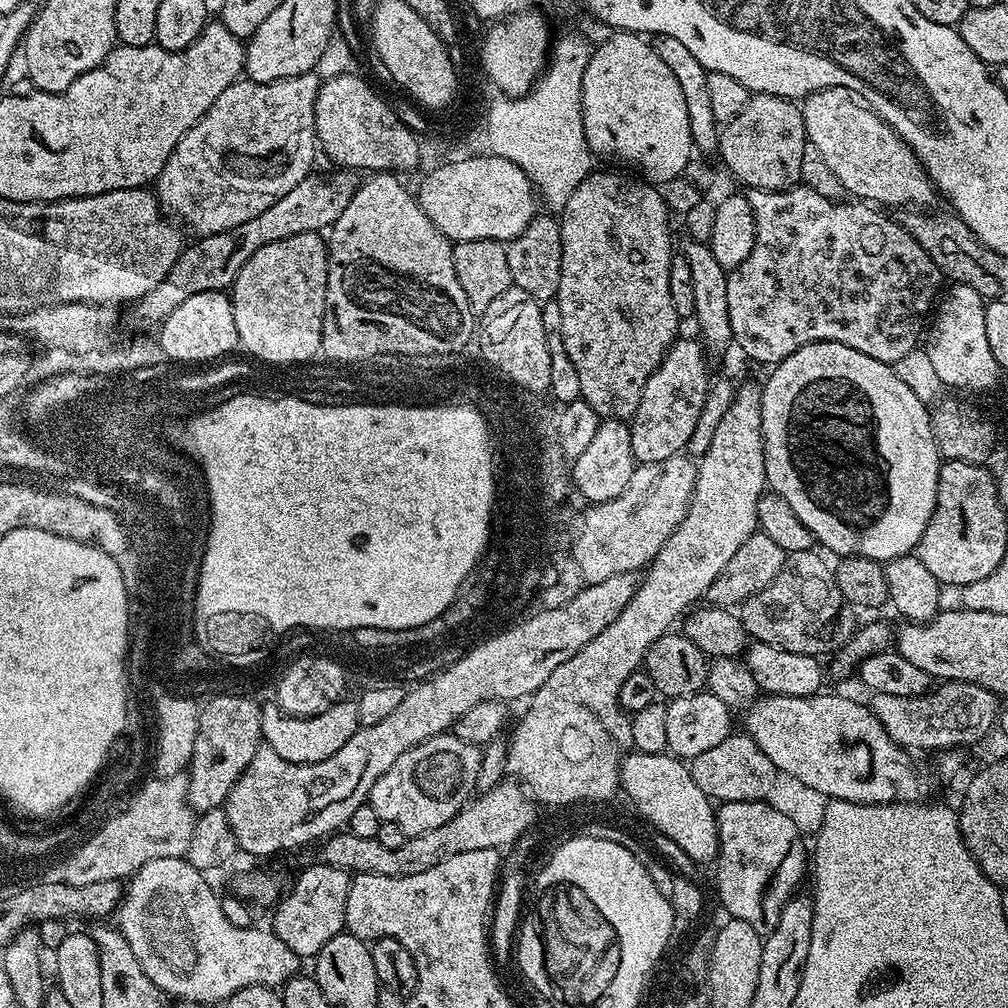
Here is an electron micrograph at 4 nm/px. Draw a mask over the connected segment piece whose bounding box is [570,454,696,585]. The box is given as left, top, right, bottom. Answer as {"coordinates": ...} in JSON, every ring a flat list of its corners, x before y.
{"coordinates":[[687,455,671,456,662,462,636,464,628,488,622,490,618,498,585,507,584,517,580,522,578,520,578,527,575,529,577,542,571,547,570,556,576,562,576,570,581,581,585,585,597,584,623,572,639,573,641,569,651,564,672,531,682,522,688,504,692,500,695,485,696,464]]}

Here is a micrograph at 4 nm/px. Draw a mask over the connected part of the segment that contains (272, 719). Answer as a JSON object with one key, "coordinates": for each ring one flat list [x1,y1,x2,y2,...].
{"coordinates":[[351,699,332,705,324,713,317,716,287,715,276,706,264,706,260,709,260,735,263,743,274,750,282,758,295,764,316,764,320,760,330,758,360,727,356,705]]}

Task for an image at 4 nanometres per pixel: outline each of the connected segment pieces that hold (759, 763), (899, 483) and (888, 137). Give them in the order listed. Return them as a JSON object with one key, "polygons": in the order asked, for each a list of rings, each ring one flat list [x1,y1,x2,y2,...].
{"polygons":[[[733,734,726,737,718,746,706,750,706,754,698,754,690,762,694,782,698,782,698,790,716,802,730,800,764,800,772,792,778,773,776,768,762,754,762,750,747,734]],[[818,340,813,344,806,344,794,350,781,364,775,365,771,369,772,372,768,376,768,381,763,381,762,391,760,394,760,417,762,418,762,434,764,435,764,465,766,466,766,484,771,491,775,492,777,496,781,496,790,506,790,510,794,510,794,514,798,518,798,522,802,522,802,526,806,526,806,530,810,530,813,541,821,549,829,548,833,552,833,557,839,558,841,556,865,556,871,560,878,560,887,562,898,558,899,556,909,555,915,549,917,541,922,536,922,530,926,528,932,512,936,508,936,487,940,481,940,465,942,457,936,439,932,433,932,418,930,415,930,408,925,401,918,398,918,394,914,394,914,390,910,390,910,386,906,386,906,382,902,382,902,378,898,378,895,367,891,364,883,364,874,358,870,358,866,354,858,354,858,350,850,350,850,346,842,346,838,342,830,342,829,340]],[[820,88,817,92,809,92,807,96,802,100,802,111,804,114,804,134,807,143,818,150,818,154,822,154,822,158,826,162,826,166,830,166,830,170,834,170,834,175,838,178,838,182,842,182,845,193,849,197,855,198,860,202,871,202,876,206,884,206,880,204,904,204,900,206,915,206,917,209,924,210,932,204,935,200,938,200,938,193,931,180,928,179,927,172,924,171,924,165,916,159,916,155,910,149,908,145,904,143,899,134,896,133,891,126,885,124,867,104,861,102,857,97,845,88]]]}

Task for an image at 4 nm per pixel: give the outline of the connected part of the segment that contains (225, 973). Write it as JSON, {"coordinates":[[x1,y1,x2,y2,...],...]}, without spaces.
{"coordinates":[[175,856,146,862,146,866,138,869,127,881,114,920,126,942,130,942,134,958,138,958,142,970,146,970,146,978,150,978,150,982,169,997,181,996,184,1000,210,1004,214,1000,223,1002,246,986,279,989,291,976,297,975,301,971,301,957,296,956,294,950,290,950,290,946,286,946,267,927,230,926,226,914,222,914,218,895,204,878,205,873,195,869,184,856]]}

